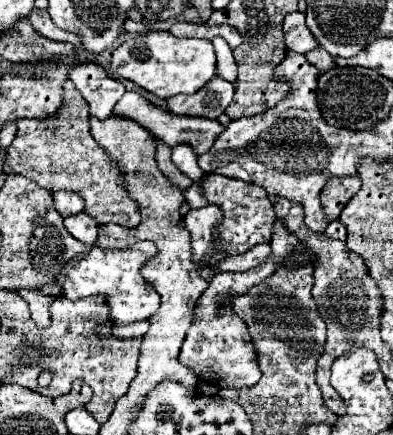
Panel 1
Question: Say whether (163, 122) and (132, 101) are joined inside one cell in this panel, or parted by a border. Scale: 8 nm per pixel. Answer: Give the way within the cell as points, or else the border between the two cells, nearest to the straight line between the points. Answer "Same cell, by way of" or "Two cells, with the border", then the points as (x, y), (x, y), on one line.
Same cell, by way of (149, 116)

